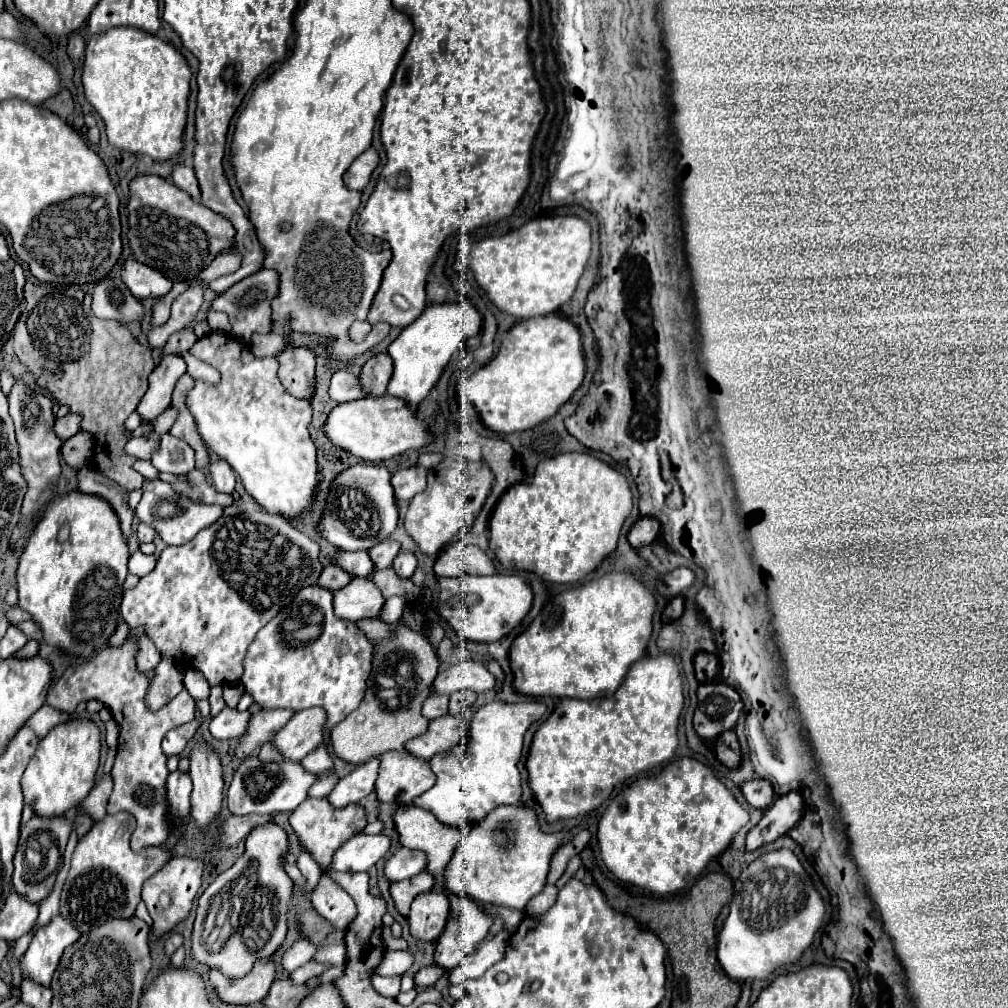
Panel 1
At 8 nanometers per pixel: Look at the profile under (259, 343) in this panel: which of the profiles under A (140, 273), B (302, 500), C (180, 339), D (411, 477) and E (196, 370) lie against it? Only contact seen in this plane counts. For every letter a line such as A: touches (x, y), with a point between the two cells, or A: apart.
A: apart
B: touches (257, 356)
C: apart
D: apart
E: apart

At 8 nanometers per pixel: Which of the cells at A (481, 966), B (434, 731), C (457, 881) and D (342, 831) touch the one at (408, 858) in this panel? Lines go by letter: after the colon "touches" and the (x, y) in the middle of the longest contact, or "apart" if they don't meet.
A: apart
B: apart
C: apart
D: apart

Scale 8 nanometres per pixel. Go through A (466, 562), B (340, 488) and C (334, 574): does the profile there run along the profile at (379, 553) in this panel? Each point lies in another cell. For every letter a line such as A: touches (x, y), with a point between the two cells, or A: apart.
A: apart
B: touches (378, 544)
C: apart

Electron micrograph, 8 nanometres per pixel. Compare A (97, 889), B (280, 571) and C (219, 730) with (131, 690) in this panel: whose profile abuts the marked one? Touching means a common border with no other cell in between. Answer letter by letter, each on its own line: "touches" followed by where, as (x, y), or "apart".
A: touches (134, 831)
B: touches (143, 627)
C: apart

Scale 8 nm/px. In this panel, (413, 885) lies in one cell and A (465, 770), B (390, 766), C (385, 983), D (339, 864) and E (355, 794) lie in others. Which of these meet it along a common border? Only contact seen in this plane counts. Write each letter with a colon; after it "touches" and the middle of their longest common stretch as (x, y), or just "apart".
A: apart
B: apart
C: apart
D: apart
E: apart

